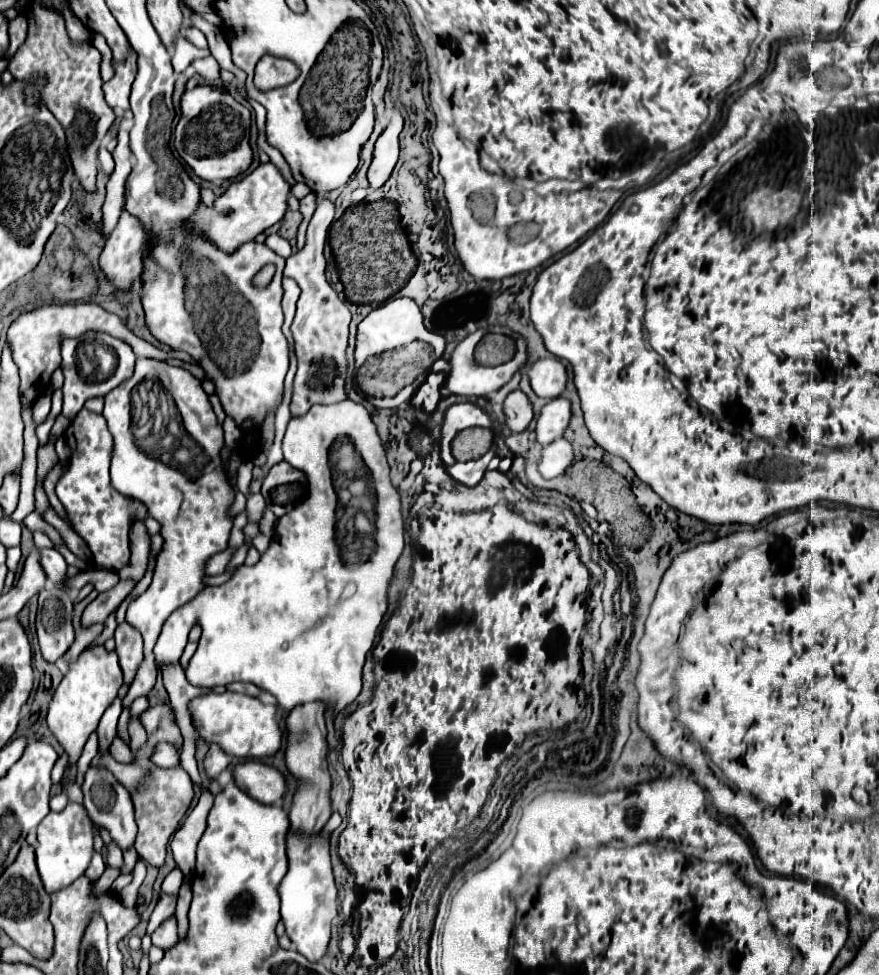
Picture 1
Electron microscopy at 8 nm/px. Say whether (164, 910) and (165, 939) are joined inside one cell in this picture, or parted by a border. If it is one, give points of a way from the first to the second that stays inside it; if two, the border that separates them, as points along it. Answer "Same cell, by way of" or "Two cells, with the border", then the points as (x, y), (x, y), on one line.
Two cells, with the border (152, 936), (152, 934), (165, 921), (167, 921), (167, 919), (170, 919), (174, 916)

